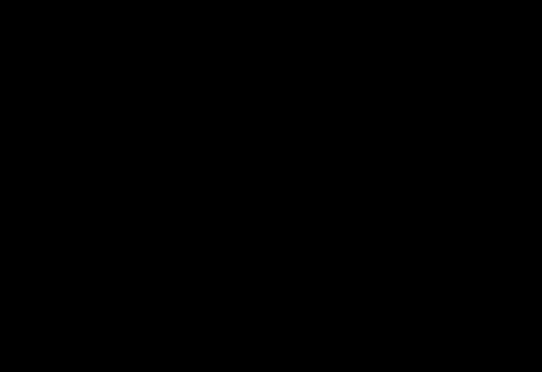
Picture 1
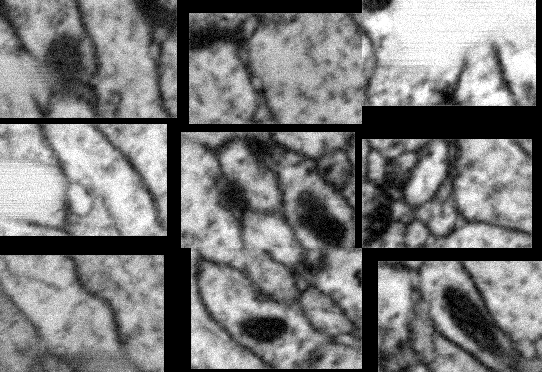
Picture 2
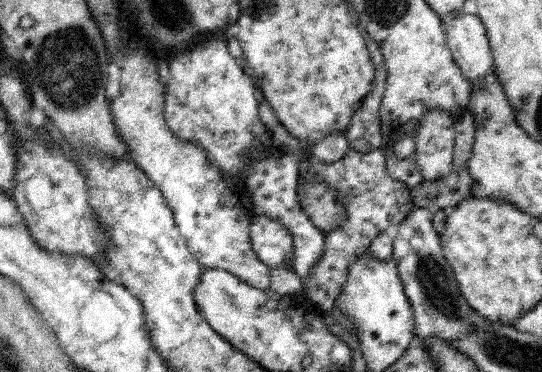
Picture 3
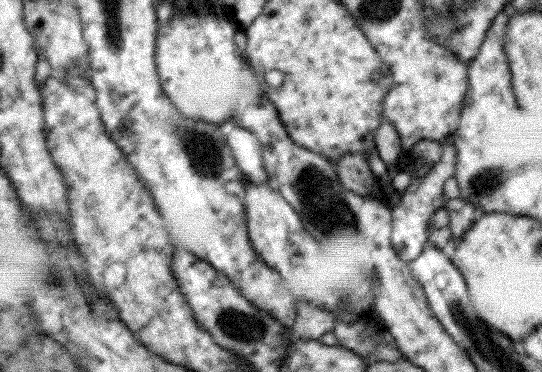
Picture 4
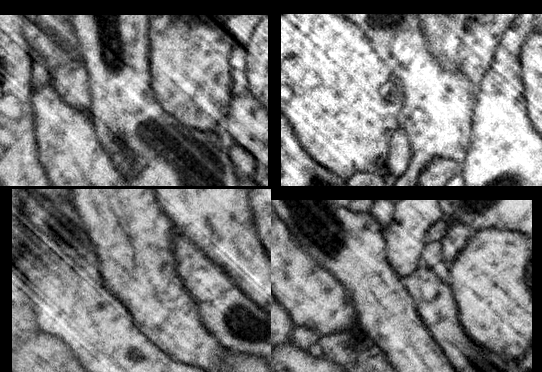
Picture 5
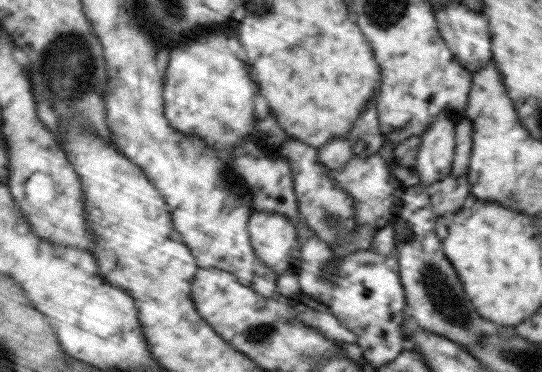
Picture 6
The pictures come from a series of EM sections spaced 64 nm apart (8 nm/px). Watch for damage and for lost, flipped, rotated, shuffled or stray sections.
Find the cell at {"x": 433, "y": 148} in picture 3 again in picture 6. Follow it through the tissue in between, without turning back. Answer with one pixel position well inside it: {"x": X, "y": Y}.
{"x": 433, "y": 162}

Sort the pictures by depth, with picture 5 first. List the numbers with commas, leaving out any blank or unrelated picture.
5, 4, 2, 6, 3

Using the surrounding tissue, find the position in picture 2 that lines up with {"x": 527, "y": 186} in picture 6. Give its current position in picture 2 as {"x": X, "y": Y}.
{"x": 517, "y": 201}

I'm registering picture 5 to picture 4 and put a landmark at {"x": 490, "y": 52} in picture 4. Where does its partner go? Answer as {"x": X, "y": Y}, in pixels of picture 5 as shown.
{"x": 500, "y": 66}

